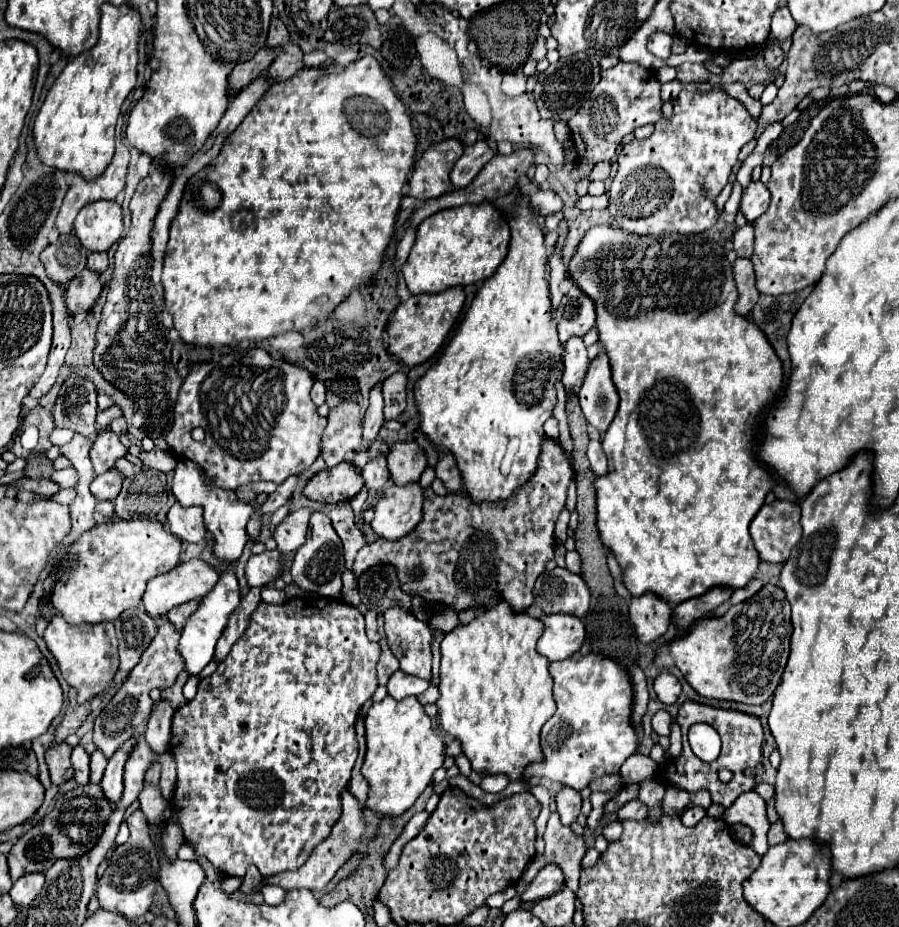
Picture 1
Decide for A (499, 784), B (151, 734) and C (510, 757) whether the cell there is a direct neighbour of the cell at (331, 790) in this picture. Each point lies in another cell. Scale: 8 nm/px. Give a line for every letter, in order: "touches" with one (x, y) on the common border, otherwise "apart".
A: apart
B: touches (170, 730)
C: apart

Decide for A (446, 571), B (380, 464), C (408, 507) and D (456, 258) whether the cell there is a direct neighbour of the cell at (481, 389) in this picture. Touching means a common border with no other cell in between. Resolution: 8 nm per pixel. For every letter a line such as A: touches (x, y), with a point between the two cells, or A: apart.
A: touches (516, 489)
B: apart
C: apart
D: touches (507, 248)

